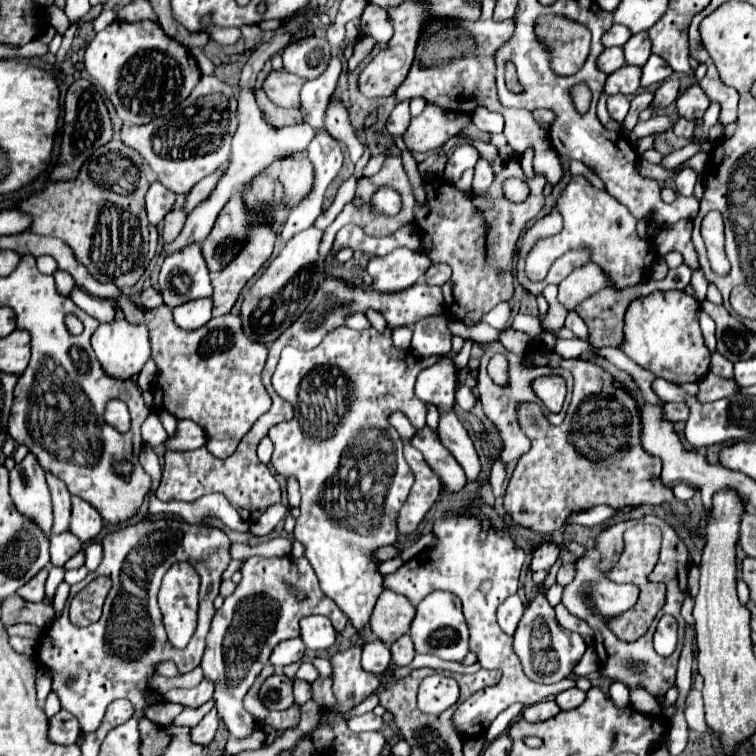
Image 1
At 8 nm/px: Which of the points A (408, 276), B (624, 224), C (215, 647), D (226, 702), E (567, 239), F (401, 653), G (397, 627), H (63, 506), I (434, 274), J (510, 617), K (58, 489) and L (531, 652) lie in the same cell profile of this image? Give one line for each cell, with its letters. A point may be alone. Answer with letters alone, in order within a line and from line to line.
A
B E
C D
F
G
H K
I
J
L

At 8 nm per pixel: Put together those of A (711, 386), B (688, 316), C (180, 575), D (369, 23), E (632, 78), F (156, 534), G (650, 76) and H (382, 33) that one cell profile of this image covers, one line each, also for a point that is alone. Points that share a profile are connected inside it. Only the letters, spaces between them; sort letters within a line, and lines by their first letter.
A
B
C
D H
E
F
G

